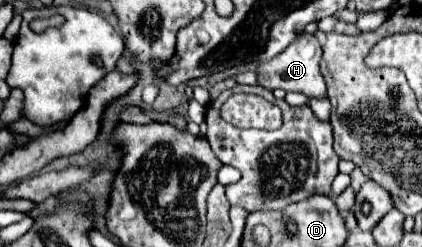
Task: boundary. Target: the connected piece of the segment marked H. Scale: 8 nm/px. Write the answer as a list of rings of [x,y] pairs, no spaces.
[[[299,34],[299,38],[295,38],[295,42],[291,42],[291,46],[287,46],[287,50],[283,50],[283,54],[261,62],[257,66],[257,84],[267,88],[267,90],[275,90],[275,88],[283,88],[285,92],[303,92],[305,96],[313,96],[313,98],[321,98],[327,96],[325,90],[325,80],[319,72],[319,60],[321,60],[321,44],[313,34]]]

